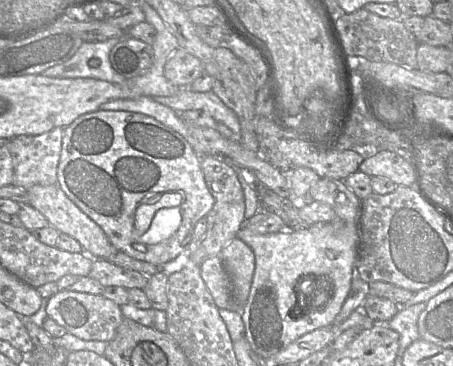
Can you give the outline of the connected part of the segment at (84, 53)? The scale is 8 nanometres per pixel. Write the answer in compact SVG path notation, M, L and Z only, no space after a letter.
M123 38L105 41L83 42L77 52L66 62L46 69L42 74L53 78L93 78L110 83L125 83L127 80L111 65L109 54Z

